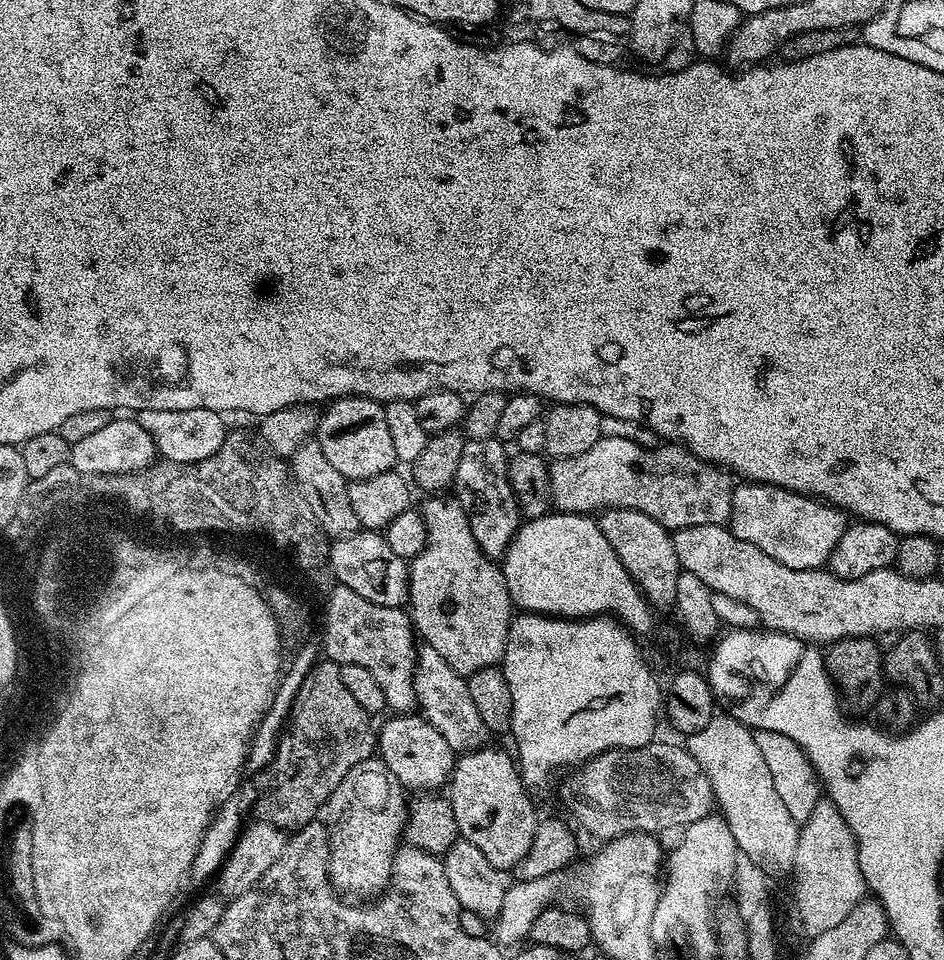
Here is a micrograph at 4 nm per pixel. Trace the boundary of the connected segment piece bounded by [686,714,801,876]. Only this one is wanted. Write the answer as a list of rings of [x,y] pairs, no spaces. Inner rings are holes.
[[[716,714],[706,727],[691,735],[689,739],[691,742],[688,742],[686,747],[693,758],[698,761],[703,774],[707,776],[714,791],[715,803],[727,821],[729,835],[734,838],[741,855],[750,858],[766,874],[775,876],[775,874],[784,872],[789,873],[793,869],[801,827],[787,813],[782,798],[774,789],[774,780],[770,775],[770,770],[767,769],[766,762],[763,761],[762,753],[752,733],[751,729],[731,716]]]

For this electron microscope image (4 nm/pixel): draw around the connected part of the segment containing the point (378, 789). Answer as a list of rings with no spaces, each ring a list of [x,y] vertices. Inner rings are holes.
[[[379,758],[358,762],[358,766],[354,766],[342,782],[338,782],[322,809],[322,820],[328,830],[328,877],[337,892],[352,898],[375,898],[392,881],[396,849],[401,847],[404,823],[408,821],[409,801],[404,800],[404,795],[404,785],[394,778],[394,774],[390,774]]]

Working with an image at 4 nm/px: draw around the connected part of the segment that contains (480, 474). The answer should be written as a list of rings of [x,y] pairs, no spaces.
[[[495,438],[465,439],[454,485],[456,501],[460,503],[470,522],[470,532],[474,534],[474,542],[478,542],[478,546],[489,558],[503,557],[522,523],[522,515],[520,516],[522,504],[518,499],[518,493],[512,489],[508,475],[510,457],[504,448],[507,447]]]

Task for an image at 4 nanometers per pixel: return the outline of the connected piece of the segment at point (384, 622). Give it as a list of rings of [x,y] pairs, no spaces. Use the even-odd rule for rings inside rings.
[[[336,584],[323,602],[323,655],[338,665],[353,664],[370,670],[382,690],[385,705],[396,714],[411,713],[417,707],[414,670],[418,651],[411,615],[403,607],[378,606],[378,602],[354,594],[345,584]]]

